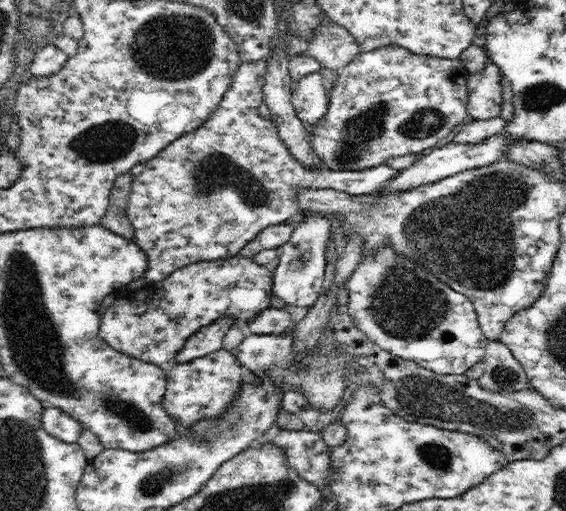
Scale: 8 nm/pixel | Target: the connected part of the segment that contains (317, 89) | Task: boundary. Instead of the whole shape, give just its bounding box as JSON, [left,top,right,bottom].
[291,72,328,134]

